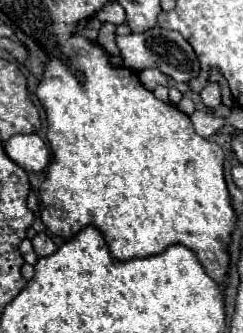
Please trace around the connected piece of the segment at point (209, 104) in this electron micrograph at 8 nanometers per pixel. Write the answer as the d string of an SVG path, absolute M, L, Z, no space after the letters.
M208 84L202 92L200 92L200 98L204 102L206 108L218 108L220 106L220 88L218 84Z

